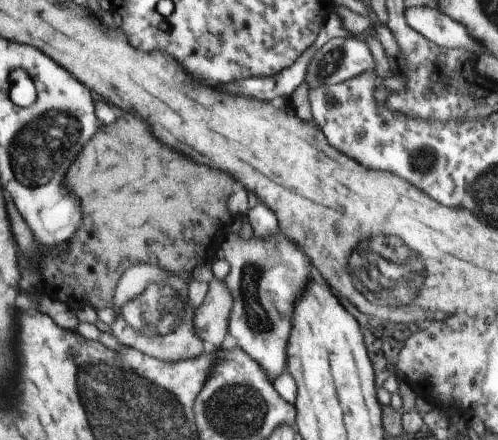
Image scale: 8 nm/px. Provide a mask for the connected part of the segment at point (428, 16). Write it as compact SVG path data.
M428 6L407 7L404 9L406 23L427 40L448 49L466 48L480 53L478 43L451 17L437 8Z

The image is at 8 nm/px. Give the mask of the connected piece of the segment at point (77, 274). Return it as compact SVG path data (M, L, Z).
M125 116L125 120L117 124L101 126L101 132L89 140L89 148L85 148L85 152L73 160L73 168L69 168L69 176L65 176L65 190L71 190L83 202L81 228L77 228L77 236L73 236L73 240L64 240L41 252L38 270L41 272L43 294L51 300L64 302L71 310L77 305L91 305L96 311L111 308L117 281L123 276L125 268L139 262L156 265L189 282L191 270L205 260L213 261L218 256L220 244L230 232L234 216L227 209L227 196L233 192L233 186L235 182L227 174L209 170L205 166L195 166L167 146L159 144L151 136L149 126L145 126L145 122L137 116Z

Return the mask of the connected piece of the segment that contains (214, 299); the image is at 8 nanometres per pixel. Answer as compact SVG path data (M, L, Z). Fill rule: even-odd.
M211 279L201 304L192 312L192 327L204 348L219 347L228 332L231 308L232 296L228 287L223 281Z

